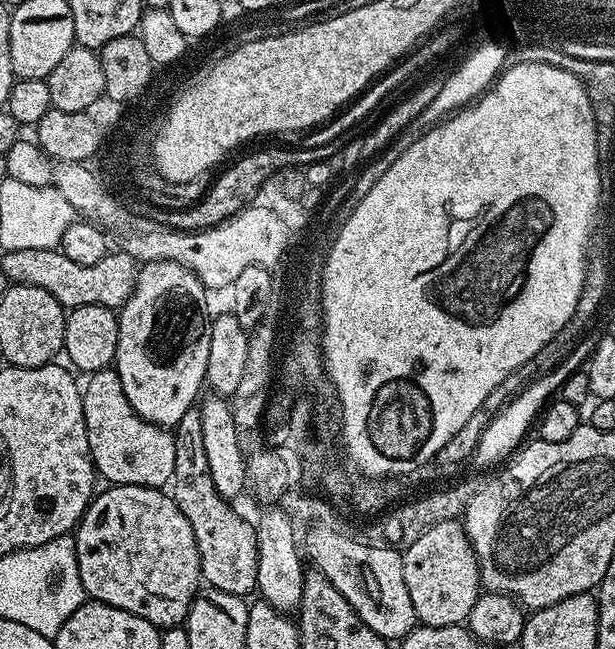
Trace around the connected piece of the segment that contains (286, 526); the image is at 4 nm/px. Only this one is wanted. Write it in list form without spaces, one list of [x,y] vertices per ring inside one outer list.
[[[268,506],[264,508],[260,521],[255,521],[256,549],[258,550],[258,570],[256,571],[256,592],[270,605],[282,613],[292,614],[300,607],[300,599],[304,593],[305,561],[302,559],[302,548],[298,543],[298,532],[294,527],[294,521],[290,515],[284,512],[283,507]]]

